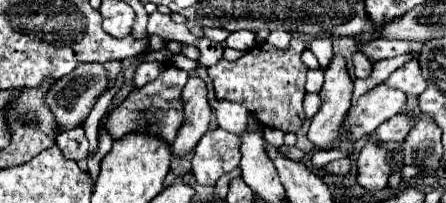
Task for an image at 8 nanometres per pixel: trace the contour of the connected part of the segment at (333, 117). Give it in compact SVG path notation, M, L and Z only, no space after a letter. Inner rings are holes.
M334 56L328 68L324 68L324 86L320 90L322 108L312 118L308 138L316 146L326 146L338 140L336 130L340 130L340 122L348 112L352 100L352 78L346 68L346 60L342 56Z

